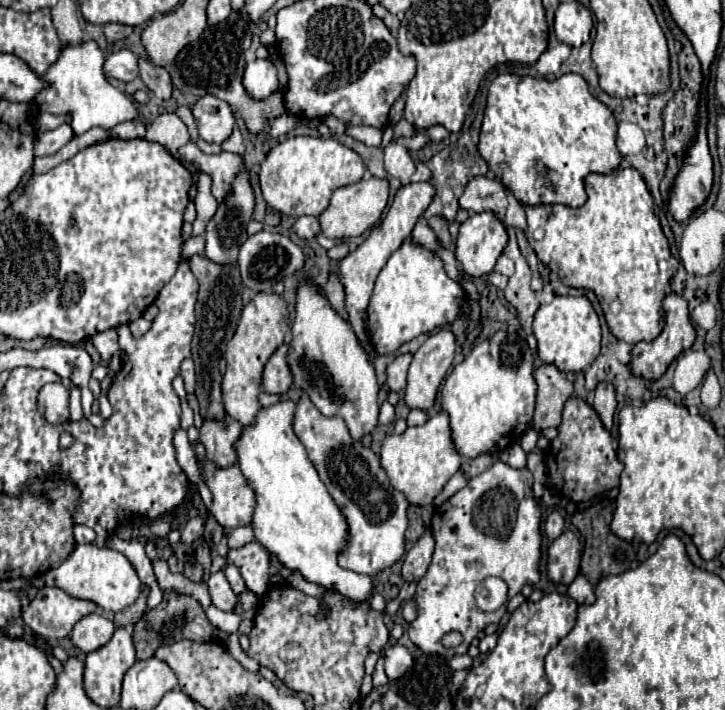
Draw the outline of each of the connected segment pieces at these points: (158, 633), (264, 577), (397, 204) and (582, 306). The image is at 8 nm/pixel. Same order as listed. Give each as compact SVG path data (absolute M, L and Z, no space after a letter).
M164 592L162 602L154 610L146 610L142 618L134 624L134 646L136 646L136 658L152 658L154 652L160 646L170 644L172 640L194 640L194 642L210 642L212 640L214 626L208 622L202 606L192 598L176 592Z
M250 542L242 548L228 550L226 558L230 564L234 564L240 570L246 582L246 588L250 592L254 592L256 596L262 596L268 590L270 558L268 558L268 552L258 542Z
M418 182L418 184L406 184L402 186L396 196L394 196L394 202L392 206L388 208L388 214L386 218L370 232L370 236L354 250L354 252L348 252L342 260L340 260L340 282L344 286L344 292L346 292L346 310L348 310L348 320L358 336L358 340L366 342L370 352L376 354L376 348L372 346L370 338L368 338L368 318L366 318L366 308L368 308L368 300L370 300L370 294L372 294L372 286L376 282L376 276L378 272L382 270L382 266L388 262L390 254L400 248L400 244L410 236L416 220L424 214L424 210L428 208L428 204L432 202L432 196L434 196L434 186L430 182Z
M554 296L554 300L550 302L550 304L544 304L544 306L540 306L538 308L538 312L534 314L534 336L536 336L536 340L538 340L538 356L540 356L540 360L544 362L544 364L554 364L560 372L580 372L580 370L584 370L586 366L590 366L596 358L598 358L598 354L600 354L600 320L598 320L598 314L594 312L594 308L592 308L592 304L588 302L588 298L586 296Z

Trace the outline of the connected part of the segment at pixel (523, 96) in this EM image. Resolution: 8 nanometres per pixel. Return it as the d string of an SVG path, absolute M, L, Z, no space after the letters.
M564 74L556 80L496 76L488 90L478 150L496 178L524 206L564 204L580 208L586 202L584 178L590 172L610 174L622 162L616 148L616 120L588 92L580 74Z

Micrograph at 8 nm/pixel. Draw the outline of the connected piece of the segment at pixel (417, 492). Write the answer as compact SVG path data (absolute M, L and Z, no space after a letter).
M438 412L422 426L408 426L404 434L388 434L382 442L380 464L388 474L388 480L400 490L410 504L428 506L442 492L444 484L460 470L462 456L454 450L450 438L448 414Z

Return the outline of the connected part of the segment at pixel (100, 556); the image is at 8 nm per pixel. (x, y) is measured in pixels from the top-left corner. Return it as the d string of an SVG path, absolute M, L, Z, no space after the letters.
M78 544L70 558L58 568L52 568L44 574L48 586L58 586L74 598L92 600L106 612L120 612L136 602L140 596L140 580L134 566L116 550L98 548L96 544Z

